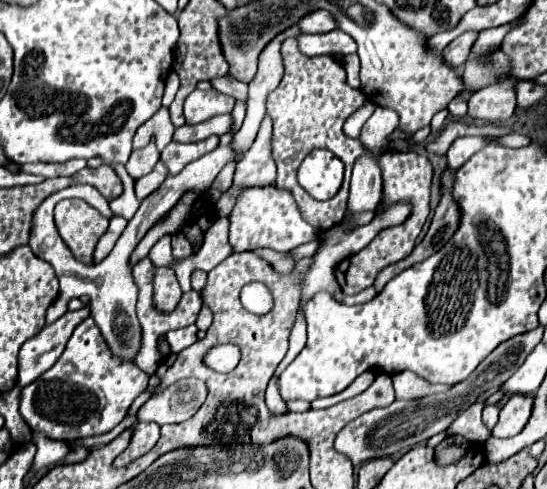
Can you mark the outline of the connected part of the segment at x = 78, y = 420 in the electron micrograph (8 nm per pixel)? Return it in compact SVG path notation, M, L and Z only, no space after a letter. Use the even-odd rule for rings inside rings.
M86 318L74 330L60 360L48 372L44 372L40 378L36 378L32 384L22 388L20 414L32 432L42 432L54 440L100 436L100 434L110 432L116 424L120 424L124 420L130 404L146 390L146 386L148 386L148 374L144 374L138 366L134 366L130 362L126 362L126 366L124 366L124 362L120 358L112 356L98 326L92 322L92 318Z

